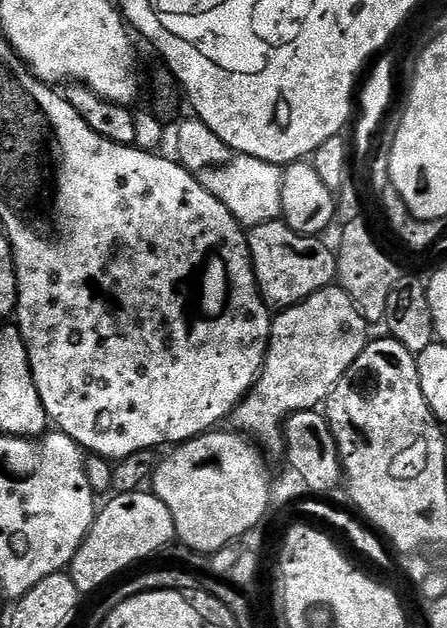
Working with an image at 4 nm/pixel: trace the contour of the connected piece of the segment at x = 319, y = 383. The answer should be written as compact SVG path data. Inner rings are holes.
M330 286L311 294L303 302L280 309L269 325L269 345L261 373L253 387L241 397L231 413L232 427L240 435L256 444L266 457L285 456L285 422L297 412L317 410L328 401L335 386L347 374L347 370L363 354L371 339L371 325L351 302L351 298L339 286Z

